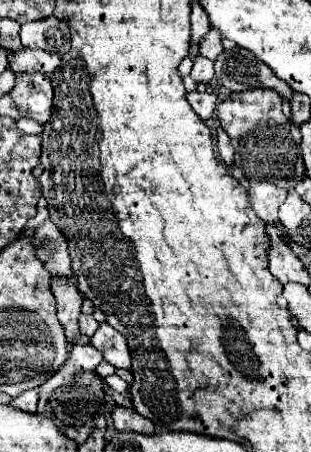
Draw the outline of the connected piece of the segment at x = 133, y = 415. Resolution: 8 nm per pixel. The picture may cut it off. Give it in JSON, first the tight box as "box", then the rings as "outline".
{"box":[112,406,154,434],"outline":[[[116,406],[112,412],[112,420],[114,420],[114,428],[118,432],[138,432],[138,434],[154,434],[154,424],[140,416],[134,410]]]}

